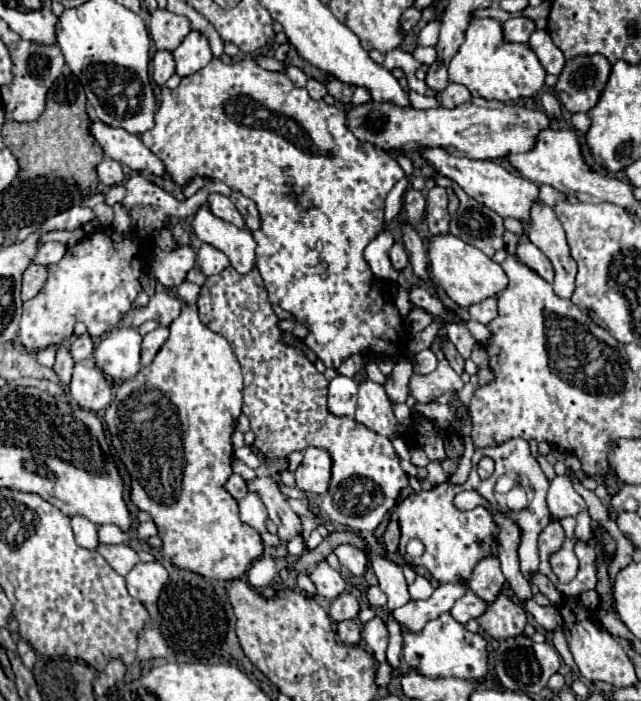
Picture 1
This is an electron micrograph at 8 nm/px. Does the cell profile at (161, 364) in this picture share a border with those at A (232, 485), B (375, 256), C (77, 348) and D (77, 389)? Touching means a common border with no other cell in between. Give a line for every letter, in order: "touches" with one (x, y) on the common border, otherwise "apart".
A: touches (226, 489)
B: apart
C: apart
D: touches (111, 401)

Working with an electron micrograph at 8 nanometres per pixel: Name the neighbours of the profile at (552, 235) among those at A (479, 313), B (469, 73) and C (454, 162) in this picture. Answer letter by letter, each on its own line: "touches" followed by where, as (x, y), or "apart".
A: apart
B: apart
C: touches (529, 210)

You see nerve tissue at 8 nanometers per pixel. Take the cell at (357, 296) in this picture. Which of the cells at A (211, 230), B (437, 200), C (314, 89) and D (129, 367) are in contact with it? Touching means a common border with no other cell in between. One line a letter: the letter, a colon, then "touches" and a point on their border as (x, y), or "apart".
A: touches (256, 248)
B: apart
C: touches (311, 96)
D: apart

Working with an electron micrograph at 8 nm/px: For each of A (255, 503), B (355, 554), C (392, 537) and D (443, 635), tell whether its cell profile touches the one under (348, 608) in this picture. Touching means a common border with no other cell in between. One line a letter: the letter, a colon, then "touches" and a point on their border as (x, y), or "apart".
A: apart
B: apart
C: apart
D: apart

